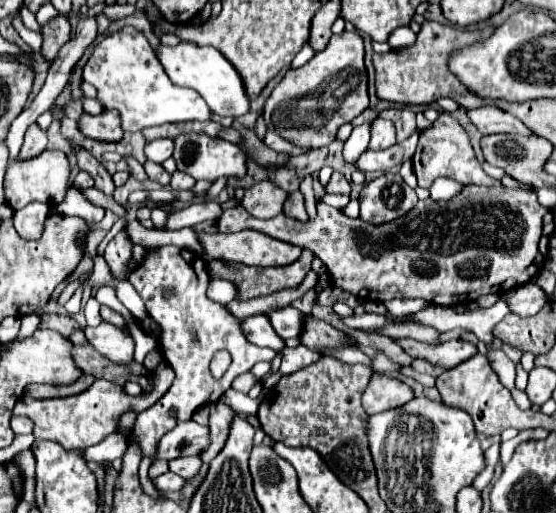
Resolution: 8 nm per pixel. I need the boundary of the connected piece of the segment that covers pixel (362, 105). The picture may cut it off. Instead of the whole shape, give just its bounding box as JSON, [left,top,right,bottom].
[263,33,369,149]

